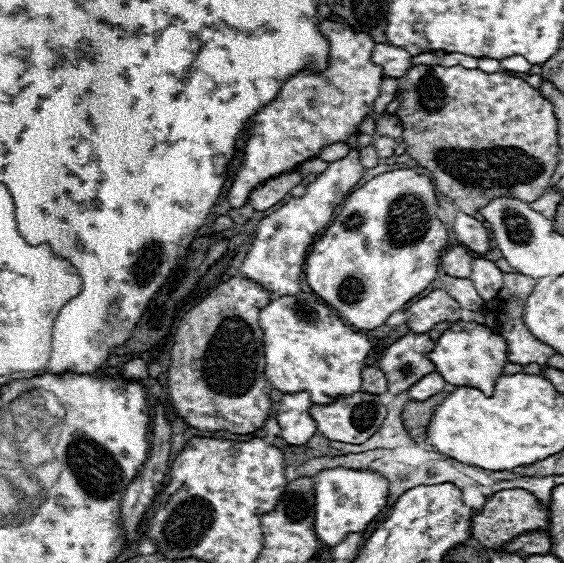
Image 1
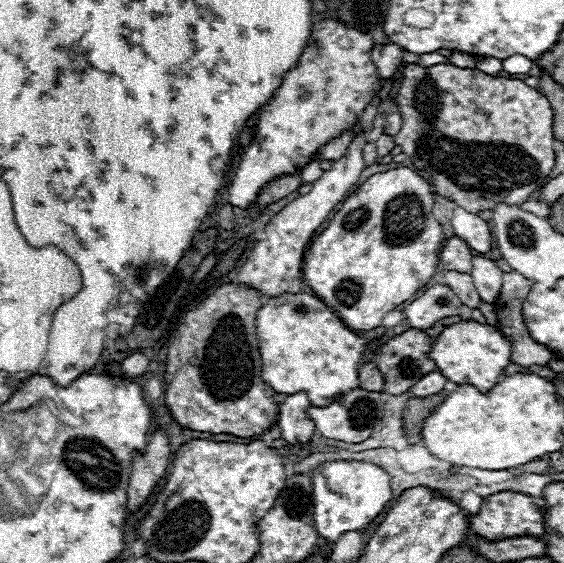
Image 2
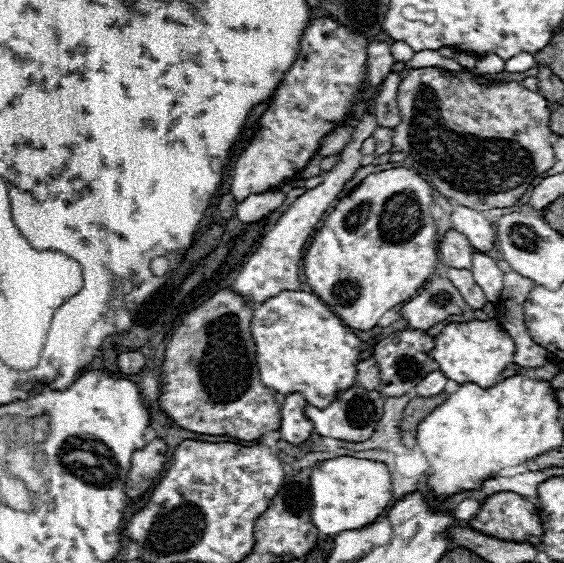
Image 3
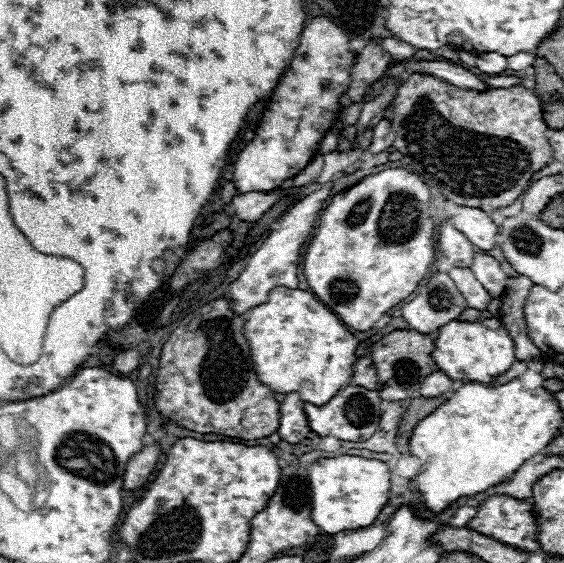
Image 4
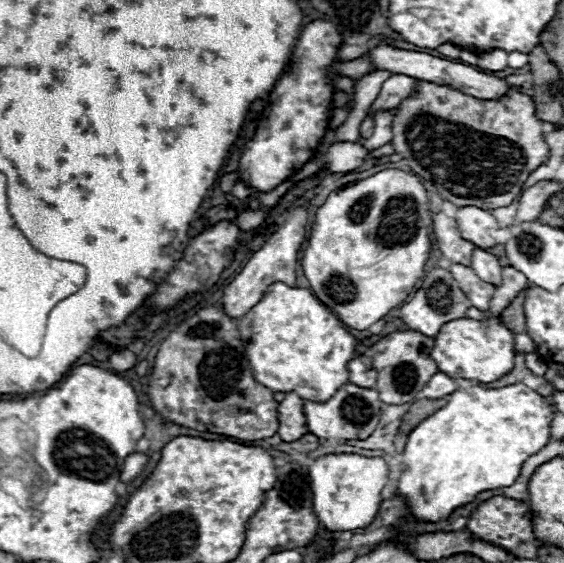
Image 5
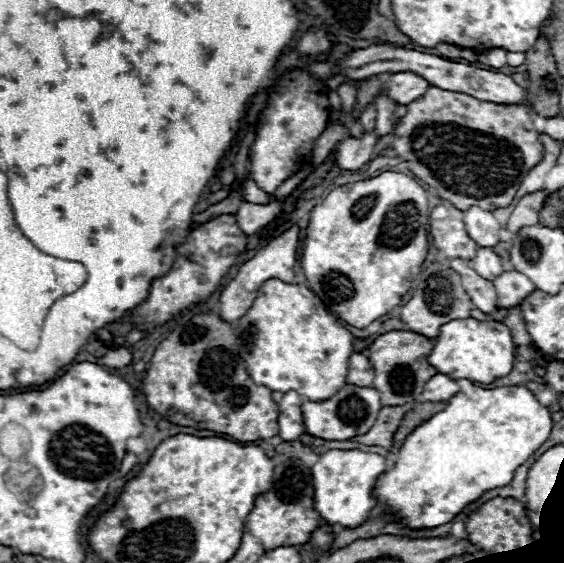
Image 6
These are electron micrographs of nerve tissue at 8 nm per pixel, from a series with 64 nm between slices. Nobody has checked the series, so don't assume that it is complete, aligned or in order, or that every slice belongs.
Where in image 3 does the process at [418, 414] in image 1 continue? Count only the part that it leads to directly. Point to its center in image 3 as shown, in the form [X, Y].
[418, 409]

